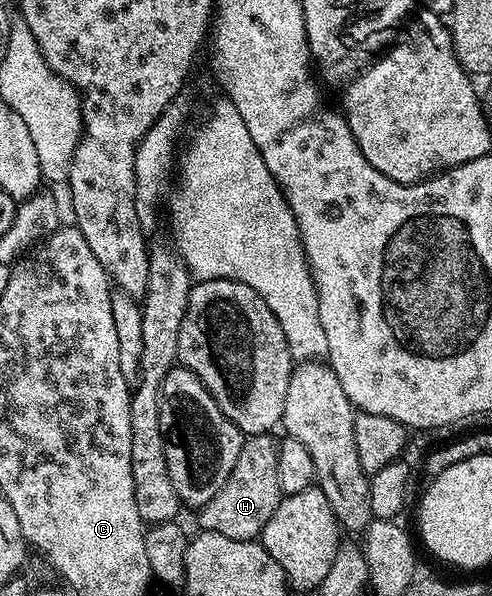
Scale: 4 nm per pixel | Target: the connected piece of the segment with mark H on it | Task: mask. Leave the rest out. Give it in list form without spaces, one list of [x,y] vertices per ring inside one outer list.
[[[255,433],[242,440],[239,459],[235,459],[227,483],[223,483],[213,498],[207,499],[207,503],[196,510],[195,517],[204,532],[227,535],[227,539],[240,541],[260,538],[263,527],[267,527],[267,519],[275,515],[275,507],[279,507],[283,496],[279,487],[278,444],[278,438],[269,433]]]

